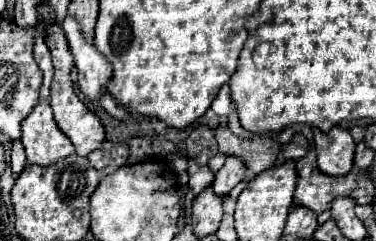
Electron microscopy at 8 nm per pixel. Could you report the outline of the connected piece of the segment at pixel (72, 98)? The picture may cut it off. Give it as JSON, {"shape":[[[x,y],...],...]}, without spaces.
{"shape":[[[53,23],[47,31],[45,31],[45,43],[51,51],[51,59],[53,59],[53,67],[55,67],[55,75],[53,75],[53,83],[51,83],[51,109],[53,109],[53,117],[57,121],[57,127],[71,139],[71,143],[75,145],[77,155],[87,157],[91,151],[95,151],[103,141],[105,141],[105,131],[103,125],[99,121],[99,117],[95,113],[91,113],[87,109],[87,105],[77,97],[77,93],[73,91],[73,81],[71,81],[71,69],[73,69],[73,55],[67,47],[67,37],[65,31],[61,29],[61,25]]]}

